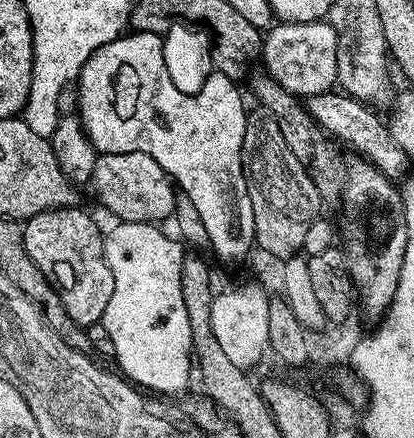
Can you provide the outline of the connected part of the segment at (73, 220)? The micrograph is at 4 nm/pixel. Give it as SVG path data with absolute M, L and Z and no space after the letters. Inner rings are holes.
M62 206L59 210L39 212L24 223L27 256L35 260L39 272L43 272L67 310L67 316L75 320L77 326L86 328L104 319L107 303L115 288L111 268L105 259L105 239L103 230L82 208Z

